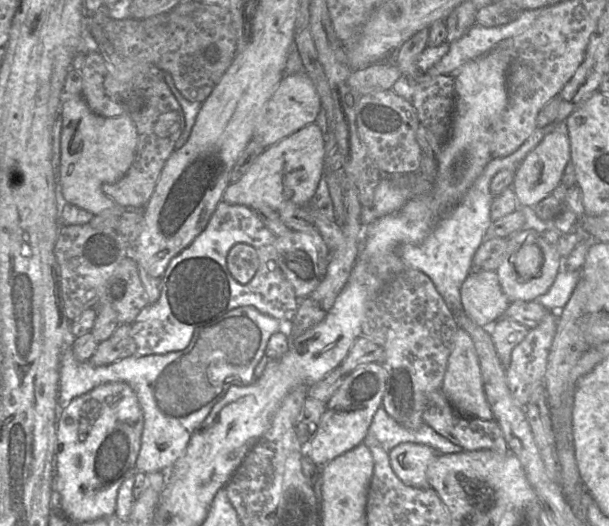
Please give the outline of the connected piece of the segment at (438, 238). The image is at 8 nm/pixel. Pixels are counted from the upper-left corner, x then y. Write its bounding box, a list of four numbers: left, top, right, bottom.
[400,128,544,319]

